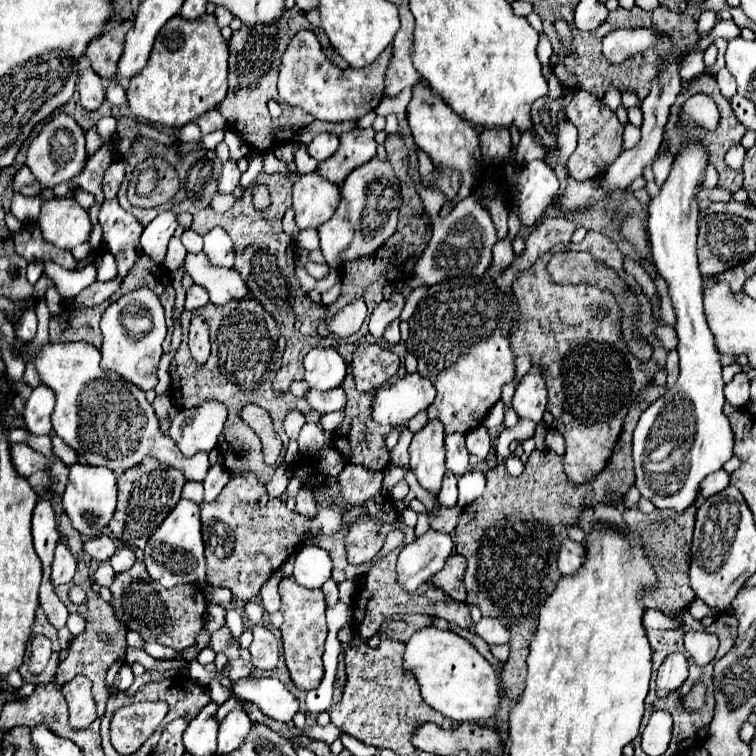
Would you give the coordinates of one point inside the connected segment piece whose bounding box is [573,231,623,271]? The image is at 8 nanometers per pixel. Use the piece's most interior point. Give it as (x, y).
(600, 246)

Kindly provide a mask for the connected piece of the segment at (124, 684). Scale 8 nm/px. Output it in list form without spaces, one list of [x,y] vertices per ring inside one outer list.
[[[125,663],[123,669],[119,671],[119,675],[115,677],[113,687],[115,687],[117,691],[127,691],[127,689],[131,687],[131,683],[133,683],[133,671],[131,671],[131,667]]]

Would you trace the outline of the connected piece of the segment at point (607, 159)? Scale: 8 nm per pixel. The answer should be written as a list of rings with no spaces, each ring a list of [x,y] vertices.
[[[583,89],[573,91],[573,99],[567,105],[567,119],[579,131],[579,145],[567,163],[569,177],[575,181],[589,181],[599,177],[601,171],[605,171],[605,167],[609,167],[609,163],[613,163],[623,151],[623,125],[601,99]]]

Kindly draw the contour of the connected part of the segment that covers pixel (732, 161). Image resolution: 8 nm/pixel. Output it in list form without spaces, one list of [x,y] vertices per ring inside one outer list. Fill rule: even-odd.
[[[735,145],[735,147],[731,147],[731,149],[727,151],[725,163],[727,163],[731,169],[741,171],[741,167],[743,167],[743,157],[745,157],[745,147],[743,147],[743,145]]]

